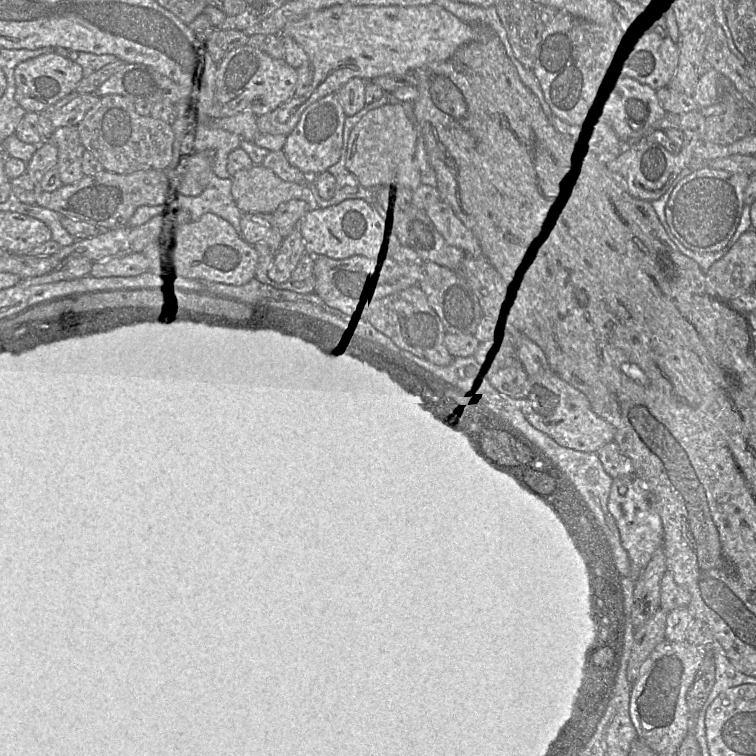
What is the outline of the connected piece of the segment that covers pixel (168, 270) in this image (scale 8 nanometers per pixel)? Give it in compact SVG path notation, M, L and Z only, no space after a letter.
M205 213L193 219L169 239L151 245L144 251L149 258L149 270L163 275L180 275L203 278L210 281L241 285L254 278L257 264L257 252L254 245L248 243L227 220L214 213Z

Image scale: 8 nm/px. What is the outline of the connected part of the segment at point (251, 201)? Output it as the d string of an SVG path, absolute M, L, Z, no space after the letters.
M261 164L232 176L232 195L242 213L270 213L292 199L306 199L308 184L282 180Z

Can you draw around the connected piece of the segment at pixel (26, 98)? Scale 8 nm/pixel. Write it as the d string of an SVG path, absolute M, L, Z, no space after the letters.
M48 53L19 63L14 69L14 78L16 102L27 112L40 113L75 91L83 78L83 69L67 57Z

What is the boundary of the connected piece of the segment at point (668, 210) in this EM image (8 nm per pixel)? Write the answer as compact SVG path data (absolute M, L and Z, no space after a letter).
M708 167L683 170L677 176L677 184L665 207L666 222L673 235L685 248L696 253L714 253L723 249L740 222L749 177Z

